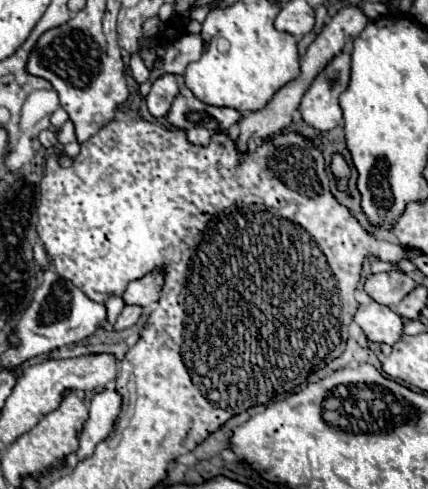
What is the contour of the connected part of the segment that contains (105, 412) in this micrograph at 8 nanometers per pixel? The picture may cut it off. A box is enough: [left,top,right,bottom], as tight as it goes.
[66,388,122,468]

